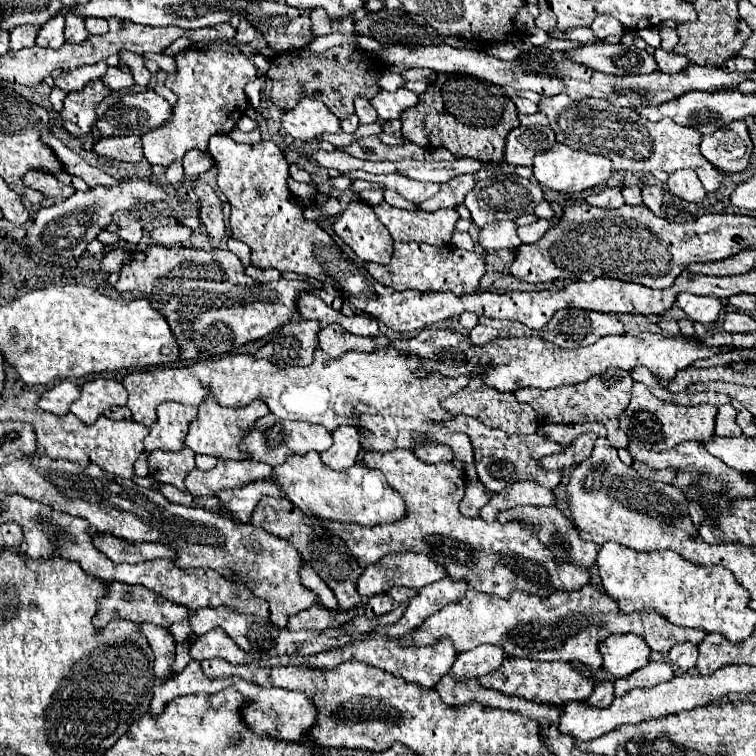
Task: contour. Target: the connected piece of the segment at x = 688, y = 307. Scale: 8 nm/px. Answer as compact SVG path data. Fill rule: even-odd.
M680 293L680 297L676 297L676 305L688 315L688 319L704 325L714 323L722 309L722 303L718 297L702 297L692 293Z

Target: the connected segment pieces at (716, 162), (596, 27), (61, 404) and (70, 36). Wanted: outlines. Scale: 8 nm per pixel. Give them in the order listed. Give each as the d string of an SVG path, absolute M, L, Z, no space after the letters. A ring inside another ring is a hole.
M734 121L712 135L704 135L700 143L702 155L720 171L736 173L748 167L752 139L744 121Z
M598 17L598 19L590 25L590 29L594 31L594 35L596 35L598 39L604 39L604 37L608 37L608 35L622 35L622 33L624 33L624 27L622 27L616 19L612 19L612 17Z
M62 381L58 385L54 385L52 389L48 389L40 401L38 407L44 411L50 411L54 415L66 415L70 411L70 405L80 397L80 387L70 383L70 381Z
M68 13L68 15L66 15L66 29L64 29L66 41L70 41L70 43L80 43L80 41L84 41L88 35L90 35L90 33L84 29L84 19L78 17L78 15Z

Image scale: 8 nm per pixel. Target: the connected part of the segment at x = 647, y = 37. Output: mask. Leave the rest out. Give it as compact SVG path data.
M648 27L638 31L638 34L649 46L659 48L661 43L661 37L657 27Z

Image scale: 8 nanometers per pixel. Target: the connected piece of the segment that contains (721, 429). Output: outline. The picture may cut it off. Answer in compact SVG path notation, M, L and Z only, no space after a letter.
M730 403L718 407L718 415L716 415L716 435L720 435L720 437L742 435L740 427L736 425L736 409Z

